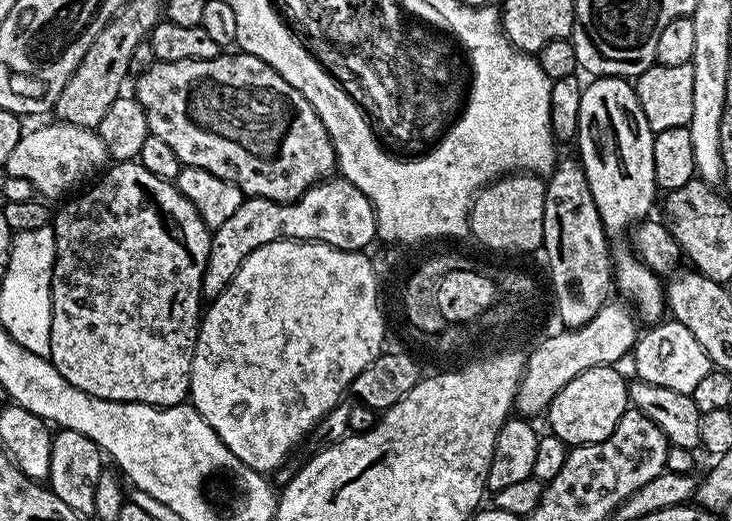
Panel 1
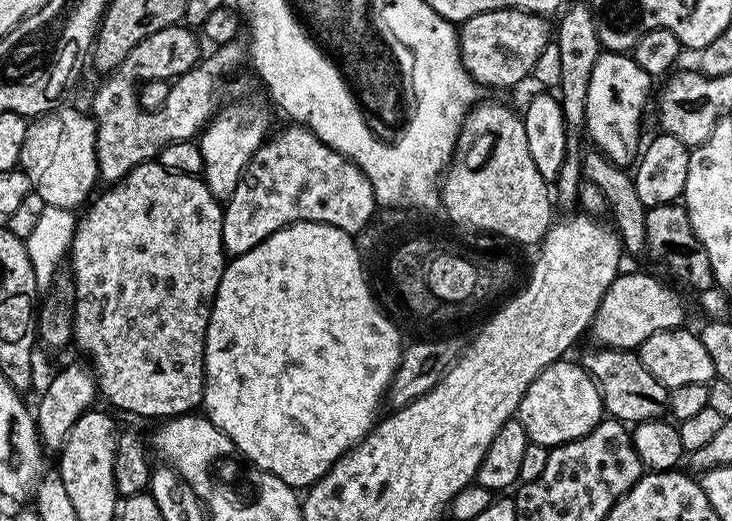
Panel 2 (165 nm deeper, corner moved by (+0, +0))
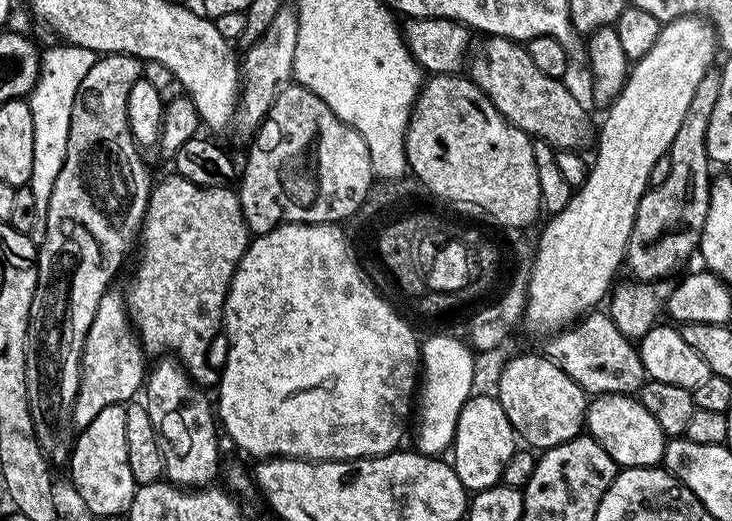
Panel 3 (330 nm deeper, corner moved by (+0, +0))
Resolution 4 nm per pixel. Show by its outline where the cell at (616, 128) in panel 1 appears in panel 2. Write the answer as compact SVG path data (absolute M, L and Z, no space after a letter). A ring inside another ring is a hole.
M601 51L592 70L586 96L584 128L595 143L593 145L620 167L629 167L635 161L640 120L648 102L650 84L652 77L627 53Z

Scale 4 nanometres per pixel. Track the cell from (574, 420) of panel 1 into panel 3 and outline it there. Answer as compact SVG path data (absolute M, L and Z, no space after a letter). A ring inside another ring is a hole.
M544 354L538 356L516 356L504 364L500 372L500 385L494 389L502 410L506 410L506 418L510 418L510 426L516 431L517 437L524 440L536 450L553 448L562 442L570 442L575 436L581 435L588 415L589 397L580 389L578 382L570 378L567 370L555 364Z

